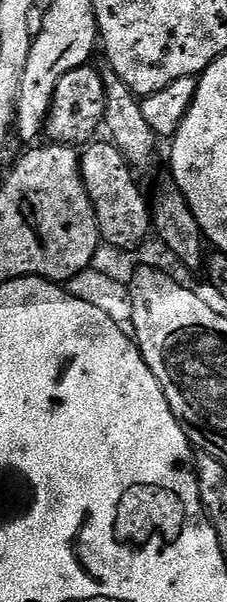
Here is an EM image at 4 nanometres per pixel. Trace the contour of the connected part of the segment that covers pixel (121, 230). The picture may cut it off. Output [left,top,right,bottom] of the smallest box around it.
[80,140,153,250]

